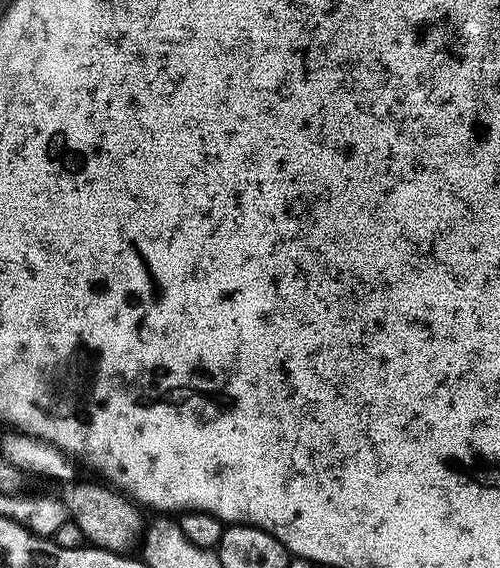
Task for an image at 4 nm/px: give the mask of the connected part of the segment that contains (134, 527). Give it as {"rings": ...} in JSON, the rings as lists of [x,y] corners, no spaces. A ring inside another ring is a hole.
{"rings":[[[67,481],[61,488],[60,501],[66,509],[69,521],[78,525],[84,532],[87,543],[100,550],[115,552],[130,552],[134,545],[141,543],[144,538],[144,526],[139,507],[125,494],[103,484],[101,481],[78,482]]]}

